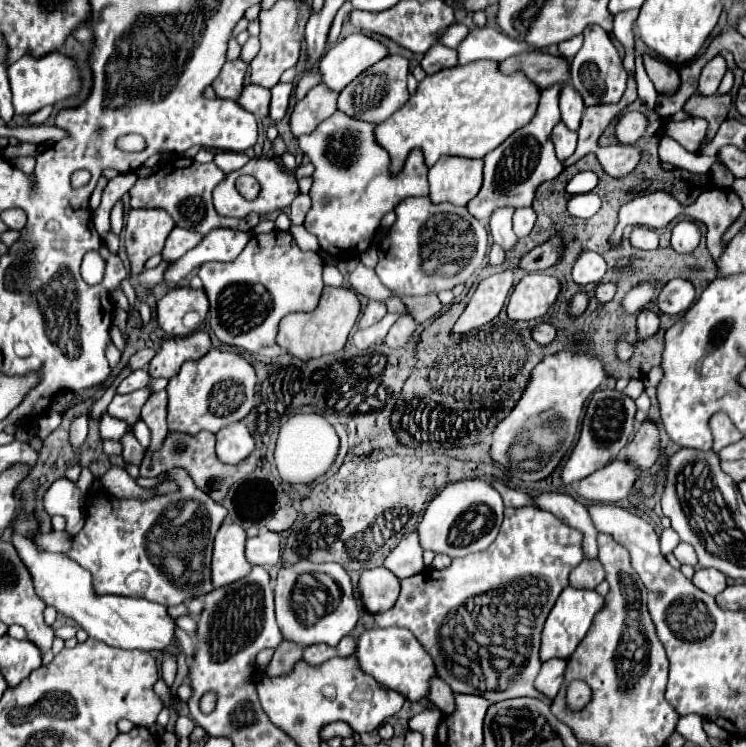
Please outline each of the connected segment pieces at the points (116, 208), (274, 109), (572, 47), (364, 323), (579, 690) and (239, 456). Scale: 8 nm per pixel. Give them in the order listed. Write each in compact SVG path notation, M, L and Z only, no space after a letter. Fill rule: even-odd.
M117 201L111 209L111 229L113 233L119 233L121 227L123 227L123 201Z
M277 83L271 89L271 105L269 105L269 115L267 115L271 121L283 119L283 115L287 111L287 105L289 105L291 91L293 91L291 83Z
M583 35L579 37L573 37L573 39L567 39L559 45L559 51L561 51L561 57L567 57L567 59L573 59L573 55L581 49L583 45Z
M369 301L369 303L367 303L367 307L363 309L361 317L359 317L359 327L361 327L361 329L371 327L373 323L381 321L381 319L385 317L385 313L387 313L385 303L381 303L381 301Z
M571 683L569 689L567 689L567 701L569 701L569 707L573 709L579 709L583 707L587 701L591 699L591 689L583 683Z
M243 421L233 423L217 433L217 457L227 465L241 463L253 451L253 447L253 437Z

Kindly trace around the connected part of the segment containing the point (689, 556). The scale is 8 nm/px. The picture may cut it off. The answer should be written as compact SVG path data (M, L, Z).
M679 543L677 549L673 551L673 555L675 555L681 563L689 563L689 565L697 567L697 555L695 555L695 549L693 549L689 543Z

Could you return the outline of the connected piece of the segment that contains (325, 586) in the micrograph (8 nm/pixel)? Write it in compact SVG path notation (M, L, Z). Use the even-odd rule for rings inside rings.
M299 561L291 567L281 567L274 589L275 616L285 639L299 645L327 643L335 647L345 635L349 635L359 621L359 606L355 599L351 577L343 567L333 563ZM303 575L311 575L311 591L301 583Z

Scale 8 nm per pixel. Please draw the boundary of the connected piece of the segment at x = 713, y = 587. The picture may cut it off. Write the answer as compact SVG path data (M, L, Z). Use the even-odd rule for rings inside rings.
M709 567L709 569L703 569L703 571L695 571L693 583L701 591L705 591L705 593L709 593L709 595L715 597L715 595L719 595L727 587L727 577L721 571Z

